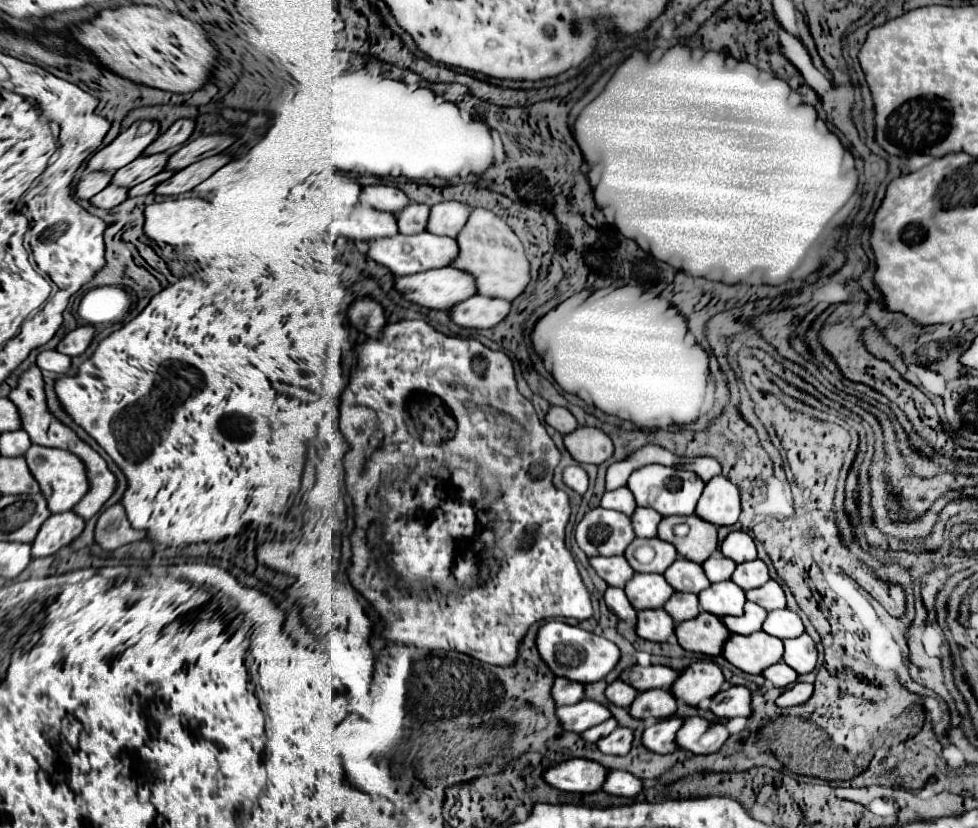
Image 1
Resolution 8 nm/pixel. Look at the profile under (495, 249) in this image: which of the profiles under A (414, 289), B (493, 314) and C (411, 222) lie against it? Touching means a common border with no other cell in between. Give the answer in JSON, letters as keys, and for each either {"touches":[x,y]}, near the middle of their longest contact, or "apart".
{"A":{"touches":[467,273]},"B":{"touches":[494,297]},"C":"apart"}

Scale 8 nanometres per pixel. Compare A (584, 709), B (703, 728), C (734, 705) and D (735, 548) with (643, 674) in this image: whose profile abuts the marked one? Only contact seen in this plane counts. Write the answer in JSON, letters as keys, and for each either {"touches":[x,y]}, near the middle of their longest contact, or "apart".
{"A":"apart","B":"apart","C":"apart","D":"apart"}

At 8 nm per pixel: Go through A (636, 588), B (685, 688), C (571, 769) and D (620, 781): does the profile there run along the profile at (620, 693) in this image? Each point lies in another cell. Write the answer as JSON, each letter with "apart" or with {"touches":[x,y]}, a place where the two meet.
{"A":"apart","B":"apart","C":"apart","D":"apart"}

